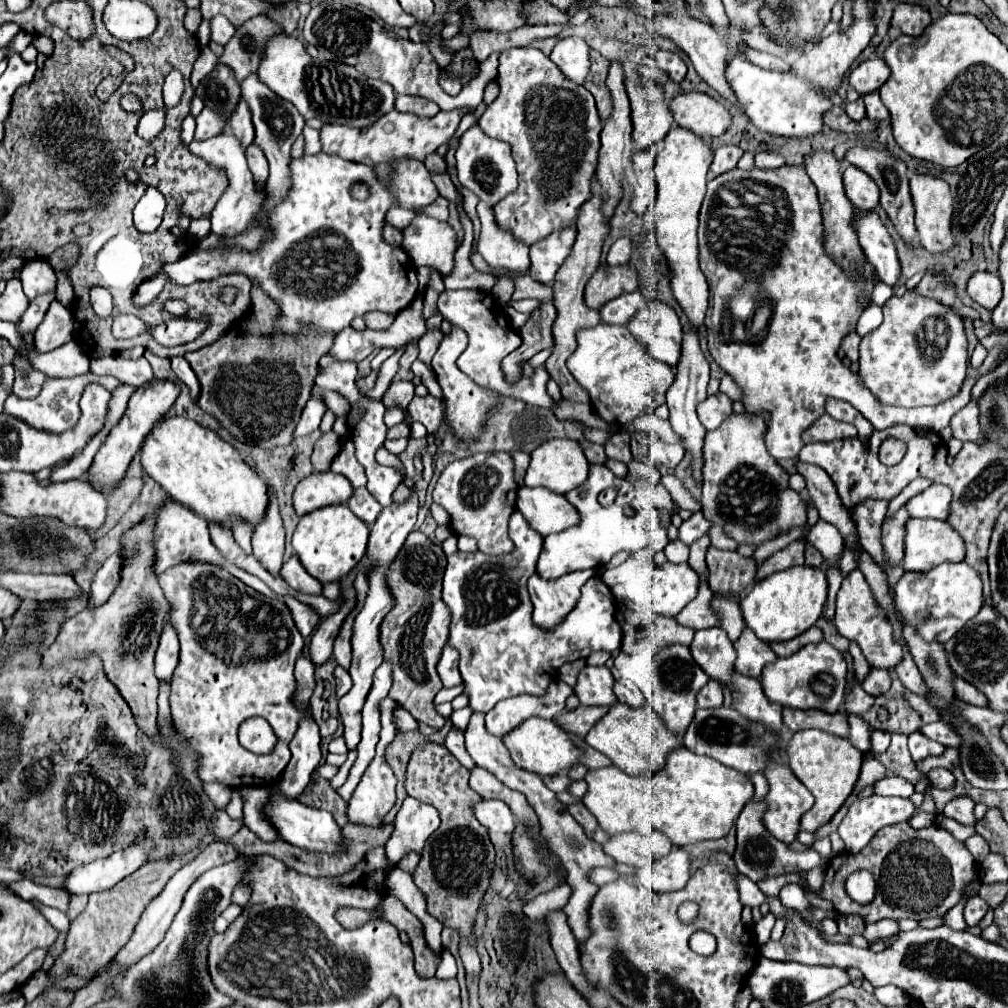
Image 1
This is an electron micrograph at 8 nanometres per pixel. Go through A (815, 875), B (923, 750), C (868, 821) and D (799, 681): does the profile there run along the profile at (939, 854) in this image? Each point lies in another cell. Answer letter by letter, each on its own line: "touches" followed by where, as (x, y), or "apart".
A: touches (823, 881)
B: apart
C: touches (876, 834)
D: apart

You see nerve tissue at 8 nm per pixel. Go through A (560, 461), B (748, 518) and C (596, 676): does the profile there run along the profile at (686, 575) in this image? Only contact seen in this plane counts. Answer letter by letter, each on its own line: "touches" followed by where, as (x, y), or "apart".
A: apart
B: apart
C: apart

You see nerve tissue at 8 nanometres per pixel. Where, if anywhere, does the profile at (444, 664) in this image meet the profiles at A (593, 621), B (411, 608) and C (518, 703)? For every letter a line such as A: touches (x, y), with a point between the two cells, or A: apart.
A: touches (457, 661)
B: touches (436, 668)
C: apart

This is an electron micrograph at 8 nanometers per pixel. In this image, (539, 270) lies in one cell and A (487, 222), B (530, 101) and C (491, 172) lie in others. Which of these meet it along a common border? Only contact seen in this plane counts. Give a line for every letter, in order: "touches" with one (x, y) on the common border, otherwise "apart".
A: touches (529, 260)
B: touches (551, 233)
C: apart

